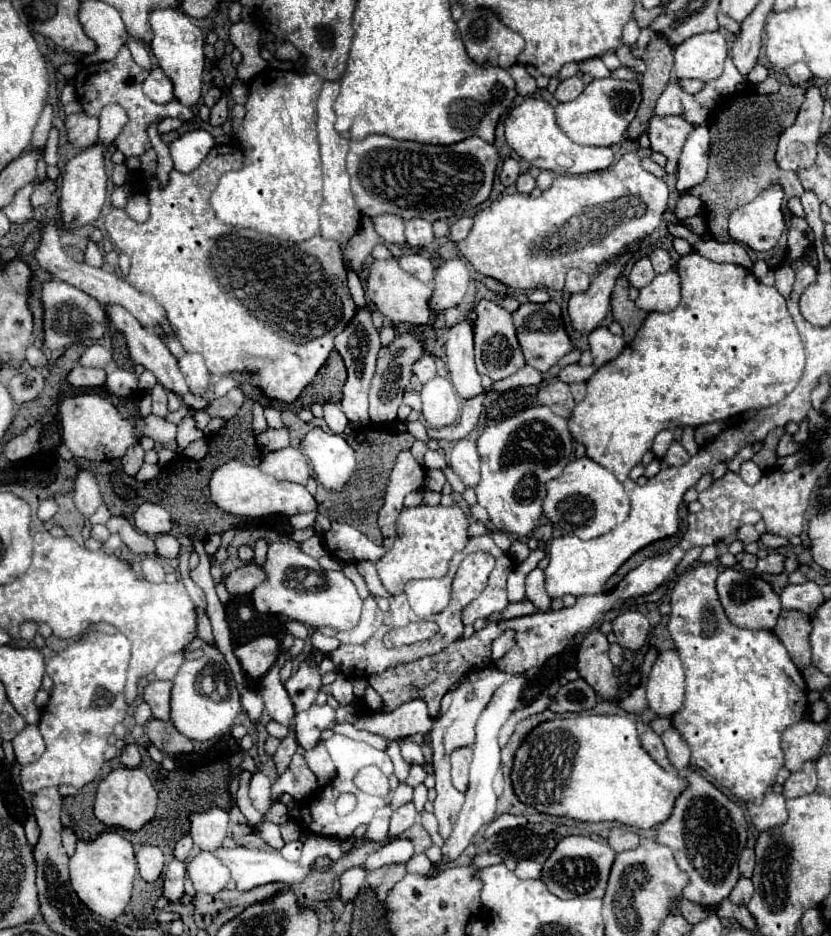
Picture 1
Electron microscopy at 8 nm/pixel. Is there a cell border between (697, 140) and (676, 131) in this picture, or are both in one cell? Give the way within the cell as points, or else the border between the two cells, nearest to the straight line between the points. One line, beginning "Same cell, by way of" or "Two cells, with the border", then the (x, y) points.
Two cells, with the border (676, 174), (678, 170), (678, 159), (680, 158), (687, 136), (689, 135), (689, 132), (693, 130), (694, 125)

